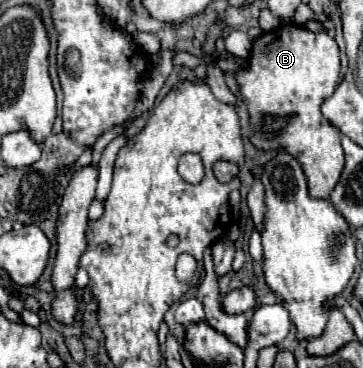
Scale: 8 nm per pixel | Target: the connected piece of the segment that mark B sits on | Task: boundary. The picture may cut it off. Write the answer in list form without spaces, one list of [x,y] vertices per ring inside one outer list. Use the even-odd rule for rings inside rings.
[[[292,23],[282,25],[282,33],[272,31],[272,33],[264,33],[262,37],[258,37],[254,41],[254,49],[248,59],[248,69],[246,71],[238,69],[238,77],[236,77],[242,97],[248,101],[250,121],[254,127],[252,143],[260,149],[284,147],[288,153],[296,155],[296,159],[302,165],[304,175],[308,179],[308,193],[312,199],[326,199],[330,195],[332,187],[338,183],[340,171],[344,169],[344,151],[340,145],[340,131],[332,123],[328,123],[320,113],[322,101],[334,93],[338,79],[340,79],[340,49],[338,49],[336,41],[328,33],[312,33],[312,31],[292,25]],[[266,115],[272,115],[272,117],[288,115],[290,117],[290,121],[284,125],[280,135],[274,139],[266,139],[266,135],[264,135],[264,117]]]

